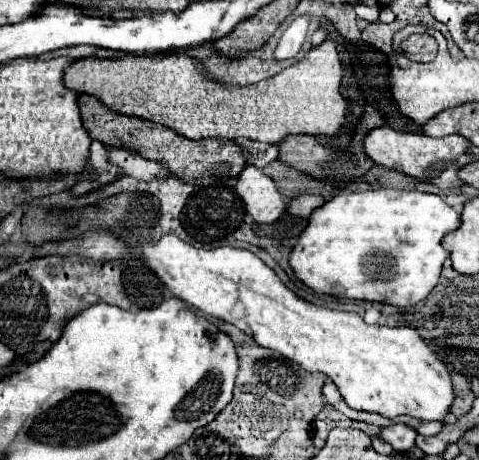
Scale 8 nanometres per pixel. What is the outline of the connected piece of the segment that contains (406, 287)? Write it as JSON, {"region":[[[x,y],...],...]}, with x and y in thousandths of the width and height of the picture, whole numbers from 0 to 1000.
{"region":[[[825,409],[708,422],[649,465],[641,496],[624,513],[624,530],[608,548],[603,574],[620,604],[658,635],[825,665],[866,665],[916,613],[921,578],[929,561],[937,561],[937,548],[921,535],[921,522],[929,509],[950,504],[958,487],[962,465],[912,422]]]}

